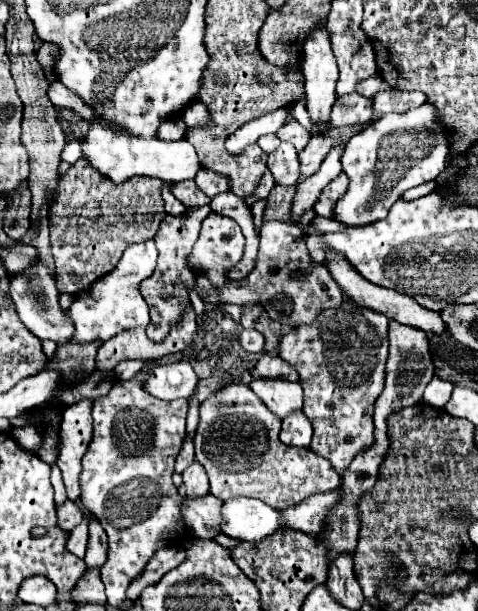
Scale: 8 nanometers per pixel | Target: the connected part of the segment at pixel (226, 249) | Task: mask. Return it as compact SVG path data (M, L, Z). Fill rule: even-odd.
M210 213L208 219L204 219L200 237L188 255L188 261L194 265L202 265L208 273L208 278L221 288L229 280L224 275L228 267L234 267L244 255L244 235L240 225L222 215Z

